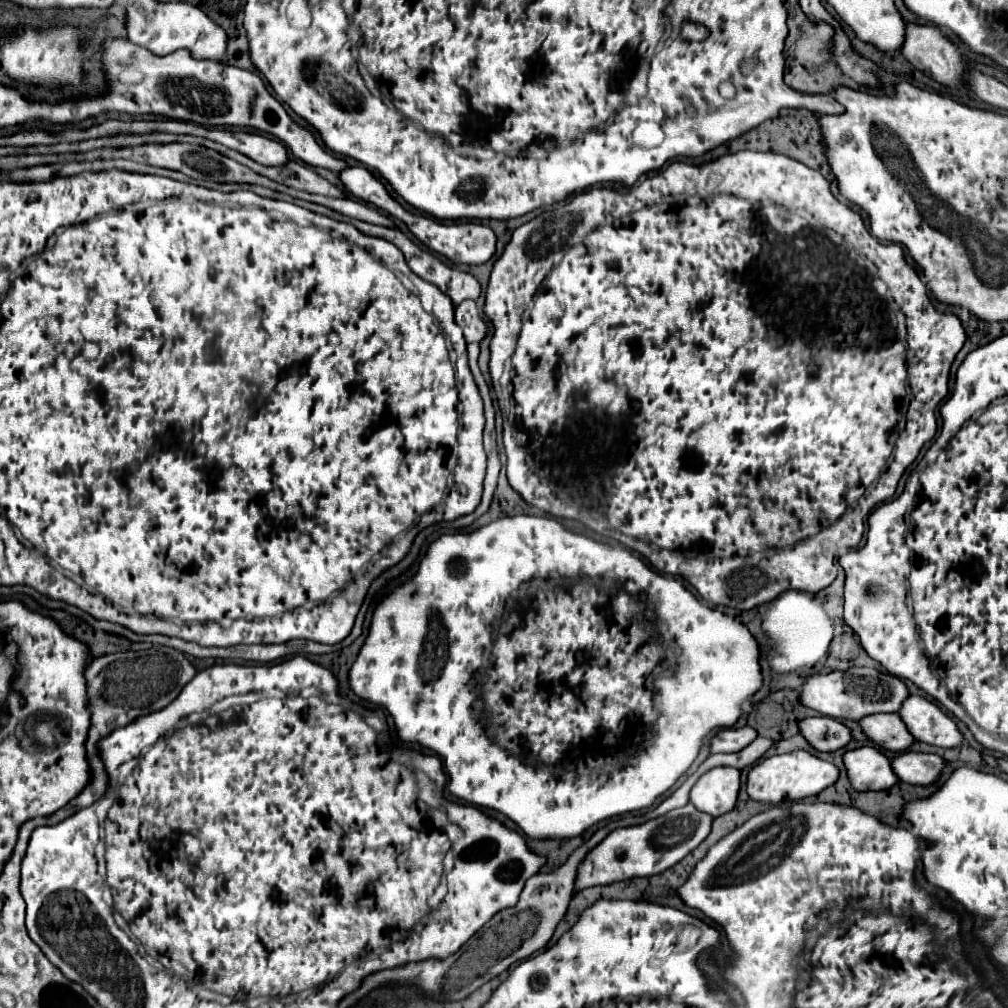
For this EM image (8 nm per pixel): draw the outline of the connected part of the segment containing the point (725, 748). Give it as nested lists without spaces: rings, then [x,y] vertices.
[[[752,727],[742,729],[722,729],[710,739],[710,753],[738,753],[756,739]]]

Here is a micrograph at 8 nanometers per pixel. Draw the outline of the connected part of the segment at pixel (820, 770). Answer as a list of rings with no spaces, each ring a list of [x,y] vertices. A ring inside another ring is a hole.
[[[794,751],[786,755],[772,755],[762,759],[758,765],[754,765],[748,773],[748,783],[746,783],[746,793],[750,799],[760,801],[760,803],[782,803],[782,801],[798,801],[804,797],[818,795],[822,789],[830,787],[838,779],[838,769],[836,765],[822,761],[808,751]]]

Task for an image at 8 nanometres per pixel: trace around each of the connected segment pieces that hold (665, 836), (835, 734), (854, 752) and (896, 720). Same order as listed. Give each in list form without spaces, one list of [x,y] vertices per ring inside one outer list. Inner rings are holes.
[[[688,803],[642,825],[614,829],[580,861],[574,891],[582,891],[586,887],[596,885],[610,885],[634,877],[660,875],[672,865],[680,863],[692,849],[696,849],[710,833],[710,827],[712,827],[710,815],[700,813],[694,805]]]
[[[810,717],[798,723],[800,735],[816,749],[816,751],[836,751],[844,747],[852,737],[850,729],[836,719],[830,717]]]
[[[874,747],[848,749],[842,759],[848,779],[856,791],[880,791],[898,783],[888,757]]]
[[[876,713],[876,715],[866,715],[858,719],[858,725],[862,733],[880,745],[882,749],[900,753],[906,751],[912,743],[914,737],[906,731],[906,725],[896,713]]]

